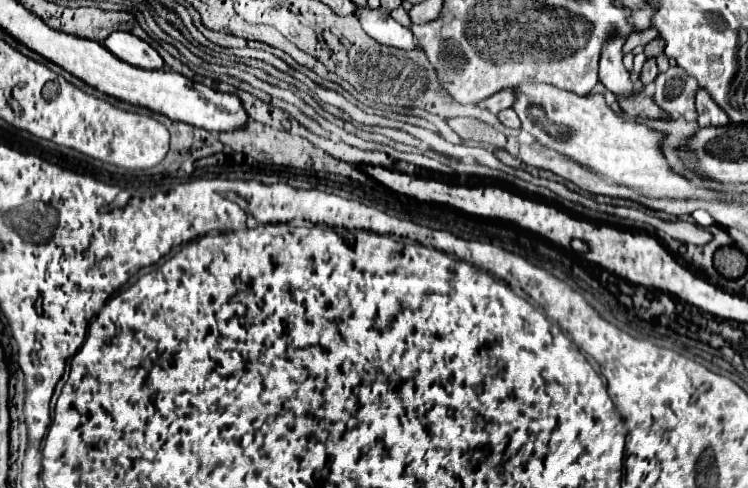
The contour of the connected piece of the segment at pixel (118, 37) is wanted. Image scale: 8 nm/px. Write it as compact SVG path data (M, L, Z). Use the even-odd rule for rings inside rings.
M116 31L112 33L106 41L104 41L106 49L112 49L112 53L116 53L116 57L120 57L122 61L136 65L140 69L164 69L164 59L158 55L158 51L142 41L140 37L128 33L128 31Z

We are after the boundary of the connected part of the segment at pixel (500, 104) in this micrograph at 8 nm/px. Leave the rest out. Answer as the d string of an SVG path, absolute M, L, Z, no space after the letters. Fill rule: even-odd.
M504 89L500 93L494 93L494 97L488 97L488 101L482 103L482 107L486 107L492 113L500 113L506 107L512 107L516 103L516 91L514 89Z

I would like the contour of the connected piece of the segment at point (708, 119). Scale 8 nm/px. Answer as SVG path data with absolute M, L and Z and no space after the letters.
M702 89L696 95L696 109L698 109L700 127L722 127L730 123L726 111L718 107L716 101L712 101L712 97L708 97L708 93L704 93Z

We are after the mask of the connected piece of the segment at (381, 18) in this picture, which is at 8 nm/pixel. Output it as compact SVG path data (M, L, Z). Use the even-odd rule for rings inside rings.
M362 9L358 13L358 21L362 29L376 41L398 47L398 49L414 49L416 41L408 27L394 21L386 11L382 9Z

